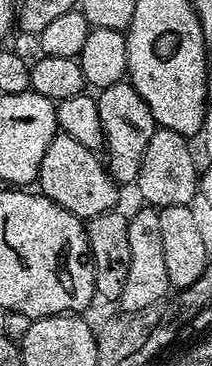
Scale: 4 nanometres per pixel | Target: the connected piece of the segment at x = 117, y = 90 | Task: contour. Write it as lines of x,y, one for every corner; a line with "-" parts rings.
124,79
98,90
97,111
101,115
107,170
120,186
126,187
130,181
131,184
138,182
141,163
149,147
149,139
153,139
157,128
153,115
149,111
149,103
145,103
145,99
137,95
130,80

